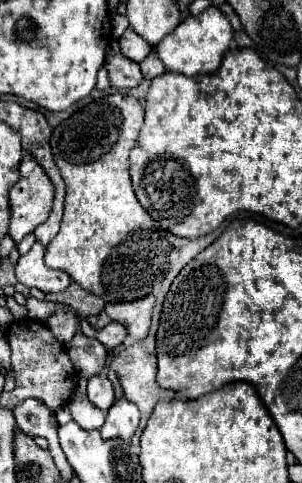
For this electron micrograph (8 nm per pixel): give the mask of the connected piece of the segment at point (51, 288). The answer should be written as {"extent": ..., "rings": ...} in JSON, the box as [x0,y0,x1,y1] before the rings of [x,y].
{"extent":[16,242,70,292],"rings":[[[38,242],[28,254],[18,258],[16,280],[26,288],[38,288],[42,292],[62,292],[70,284],[70,276],[64,270],[52,270],[44,264],[44,246]]]}

